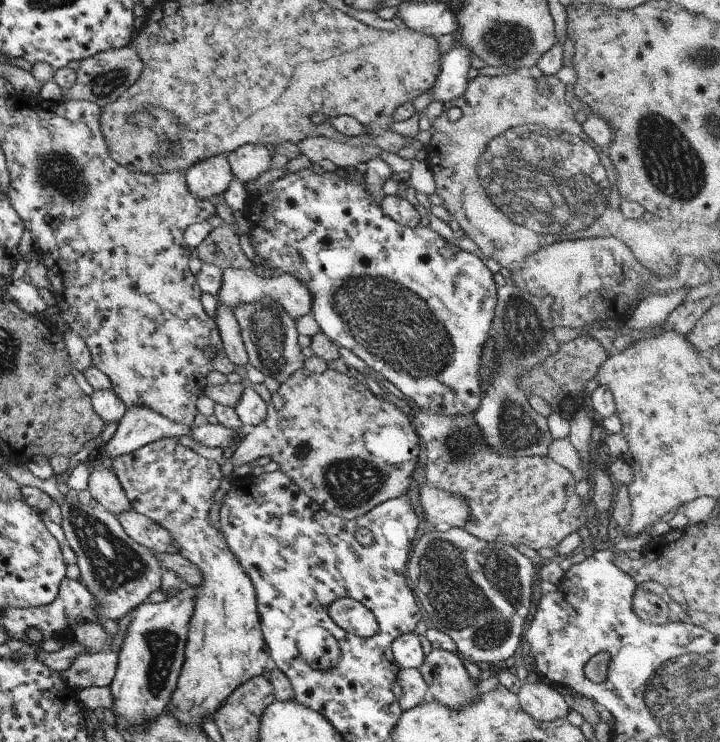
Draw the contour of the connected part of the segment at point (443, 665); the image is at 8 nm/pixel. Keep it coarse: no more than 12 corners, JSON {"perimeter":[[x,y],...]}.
{"perimeter":[[430,651],[417,669],[428,697],[449,709],[477,695],[462,660]]}

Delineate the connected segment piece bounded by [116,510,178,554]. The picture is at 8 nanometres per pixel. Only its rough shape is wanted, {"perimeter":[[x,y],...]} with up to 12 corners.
{"perimeter":[[134,511],[116,516],[124,534],[153,553],[177,553],[169,534]]}

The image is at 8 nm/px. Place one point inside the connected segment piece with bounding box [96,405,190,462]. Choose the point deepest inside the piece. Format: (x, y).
(140, 426)

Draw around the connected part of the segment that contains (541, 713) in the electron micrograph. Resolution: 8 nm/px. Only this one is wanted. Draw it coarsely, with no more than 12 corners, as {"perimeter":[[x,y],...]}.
{"perimeter":[[524,681],[521,711],[538,722],[566,719],[568,700],[552,684]]}

